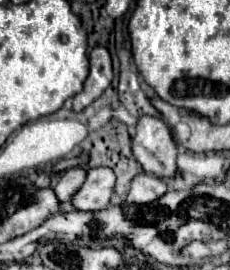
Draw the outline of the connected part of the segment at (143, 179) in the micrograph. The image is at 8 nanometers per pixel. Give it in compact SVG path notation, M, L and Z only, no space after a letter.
M140 173L134 177L130 185L130 193L124 205L148 205L158 201L168 191L166 183L160 177L152 177L150 173Z

